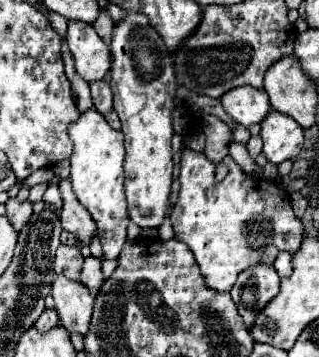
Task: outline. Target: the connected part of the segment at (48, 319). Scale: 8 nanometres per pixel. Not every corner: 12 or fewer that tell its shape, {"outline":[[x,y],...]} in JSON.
{"outline":[[44,309],[34,325],[38,331],[48,331],[58,325],[58,313]]}

